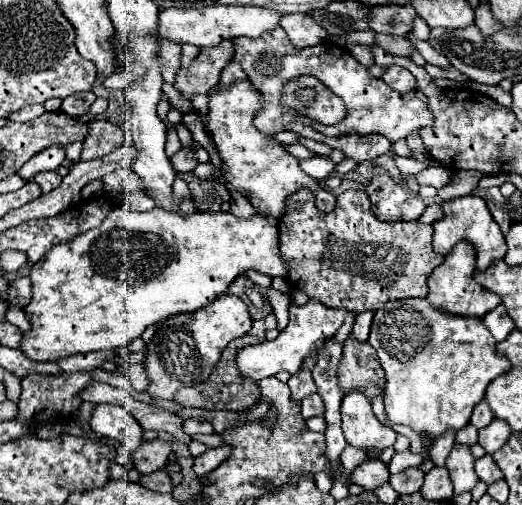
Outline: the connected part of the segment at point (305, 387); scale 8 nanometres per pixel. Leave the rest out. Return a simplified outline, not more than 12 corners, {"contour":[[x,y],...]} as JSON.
{"contour":[[316,349],[288,381],[291,398],[301,401],[317,391],[311,374]]}

